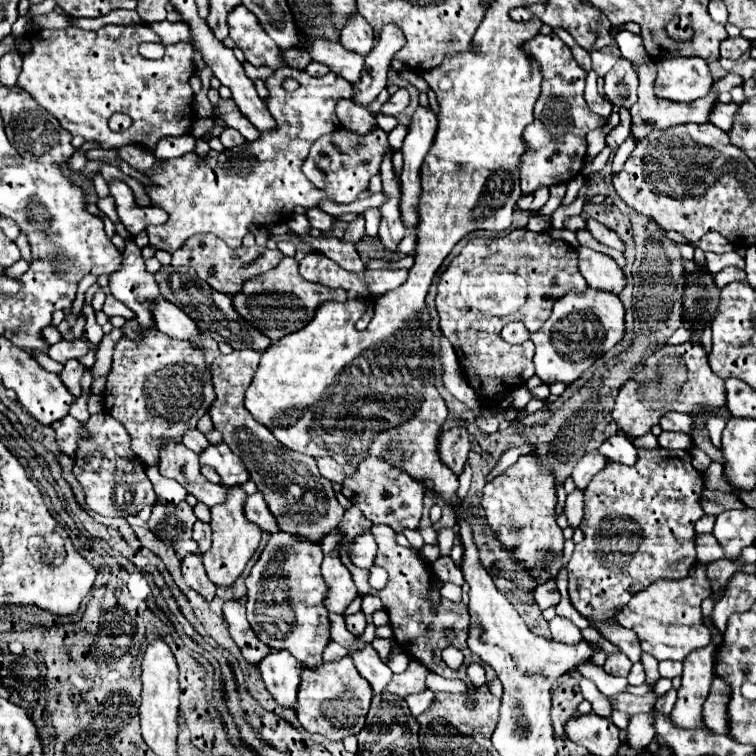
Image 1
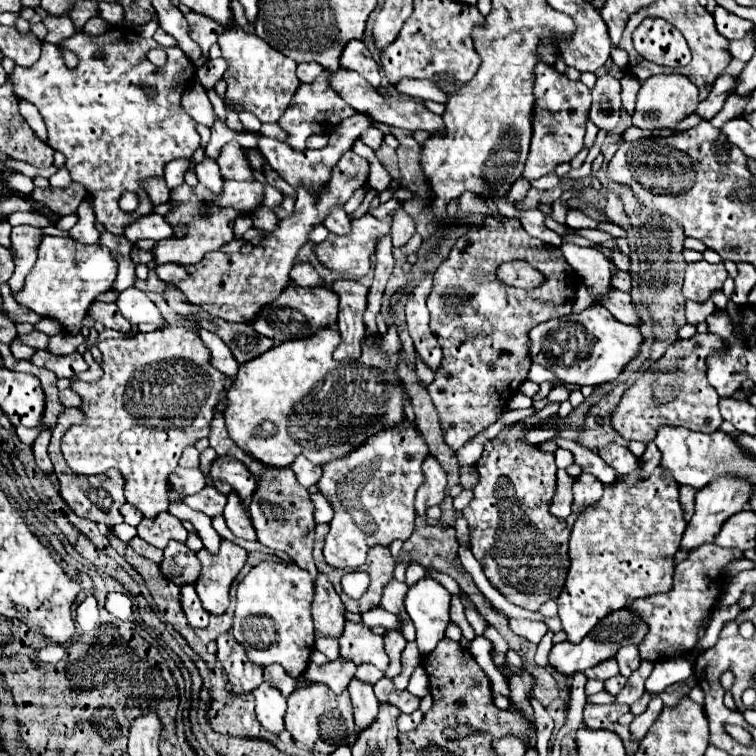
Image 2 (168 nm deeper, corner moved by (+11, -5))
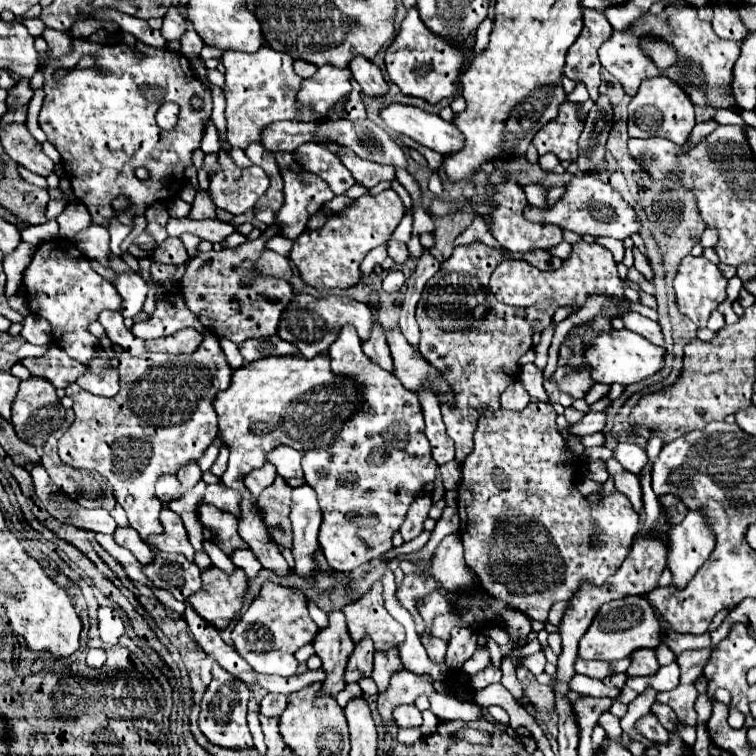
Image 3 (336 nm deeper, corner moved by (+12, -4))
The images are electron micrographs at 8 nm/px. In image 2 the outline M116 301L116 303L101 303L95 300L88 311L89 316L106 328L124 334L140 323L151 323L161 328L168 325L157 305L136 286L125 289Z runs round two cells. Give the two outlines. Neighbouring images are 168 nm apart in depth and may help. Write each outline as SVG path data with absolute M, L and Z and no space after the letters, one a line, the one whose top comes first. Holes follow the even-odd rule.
M136 286L125 289L125 291L119 294L116 301L118 311L123 314L123 317L133 327L140 323L151 323L161 328L168 325L157 305L149 299L145 292L139 290Z
M95 300L91 304L88 314L95 322L98 321L106 328L121 331L124 334L133 328L131 323L118 311L116 303L101 303Z

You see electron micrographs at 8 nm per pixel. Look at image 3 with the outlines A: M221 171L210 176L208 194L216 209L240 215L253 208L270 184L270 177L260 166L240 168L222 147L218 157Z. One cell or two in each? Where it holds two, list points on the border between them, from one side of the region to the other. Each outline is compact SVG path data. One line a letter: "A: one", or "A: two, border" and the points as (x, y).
A: one

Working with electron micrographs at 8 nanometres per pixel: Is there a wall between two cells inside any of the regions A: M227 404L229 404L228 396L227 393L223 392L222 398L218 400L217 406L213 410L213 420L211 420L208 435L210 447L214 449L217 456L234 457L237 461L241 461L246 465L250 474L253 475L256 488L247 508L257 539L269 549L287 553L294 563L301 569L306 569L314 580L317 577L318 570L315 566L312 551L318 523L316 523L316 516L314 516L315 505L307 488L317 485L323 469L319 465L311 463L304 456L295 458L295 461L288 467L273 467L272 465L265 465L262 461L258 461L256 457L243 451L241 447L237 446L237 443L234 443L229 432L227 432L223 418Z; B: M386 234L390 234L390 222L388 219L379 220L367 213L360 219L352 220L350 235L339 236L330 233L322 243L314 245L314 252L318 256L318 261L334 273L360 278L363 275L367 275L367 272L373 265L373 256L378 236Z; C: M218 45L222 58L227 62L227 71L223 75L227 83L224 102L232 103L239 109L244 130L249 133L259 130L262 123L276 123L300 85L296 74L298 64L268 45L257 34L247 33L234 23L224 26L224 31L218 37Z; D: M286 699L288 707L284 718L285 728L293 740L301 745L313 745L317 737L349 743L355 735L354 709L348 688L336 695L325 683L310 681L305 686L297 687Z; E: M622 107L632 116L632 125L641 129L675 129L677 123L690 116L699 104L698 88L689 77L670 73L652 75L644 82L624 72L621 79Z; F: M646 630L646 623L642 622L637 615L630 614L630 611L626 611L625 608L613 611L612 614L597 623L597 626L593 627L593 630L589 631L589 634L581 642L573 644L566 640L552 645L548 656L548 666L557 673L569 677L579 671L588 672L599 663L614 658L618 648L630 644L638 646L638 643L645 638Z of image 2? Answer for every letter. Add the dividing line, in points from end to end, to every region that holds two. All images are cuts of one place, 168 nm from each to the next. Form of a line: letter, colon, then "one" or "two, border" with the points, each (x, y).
A: two, border (291, 466), (296, 479), (306, 488)
B: one
C: two, border (239, 110), (249, 110), (262, 122)
D: one
E: two, border (642, 82), (635, 93), (632, 116)
F: one

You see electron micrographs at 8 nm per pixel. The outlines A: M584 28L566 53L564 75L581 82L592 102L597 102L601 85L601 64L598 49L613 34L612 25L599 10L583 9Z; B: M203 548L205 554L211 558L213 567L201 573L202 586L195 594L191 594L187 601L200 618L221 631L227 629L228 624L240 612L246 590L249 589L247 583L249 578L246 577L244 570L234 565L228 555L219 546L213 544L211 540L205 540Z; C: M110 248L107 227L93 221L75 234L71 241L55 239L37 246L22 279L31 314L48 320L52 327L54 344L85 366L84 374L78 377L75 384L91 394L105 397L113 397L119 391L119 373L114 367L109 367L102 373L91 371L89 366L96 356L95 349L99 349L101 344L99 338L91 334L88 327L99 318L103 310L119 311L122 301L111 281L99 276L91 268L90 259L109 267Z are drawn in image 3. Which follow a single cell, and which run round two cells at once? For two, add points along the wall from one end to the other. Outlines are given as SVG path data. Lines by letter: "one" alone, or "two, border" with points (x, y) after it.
A: one
B: two, border (236, 566), (232, 573), (225, 573), (219, 567), (213, 567)
C: two, border (72, 241), (72, 244), (89, 259)

